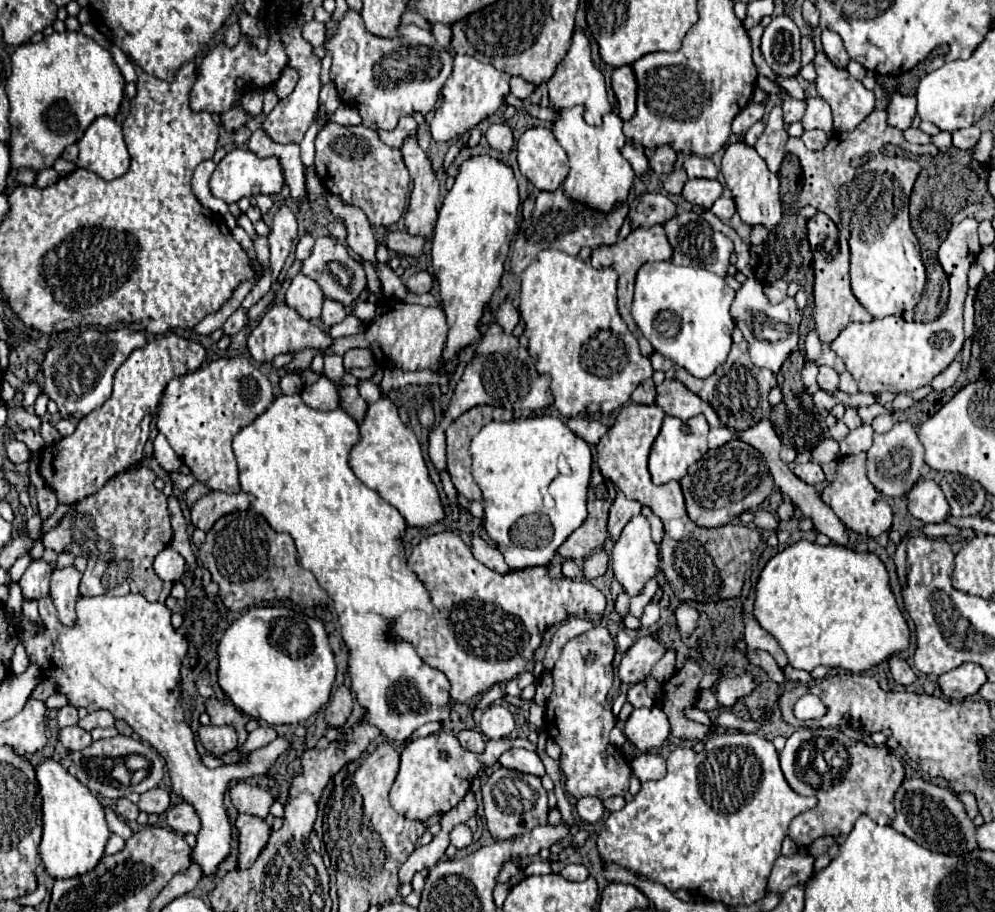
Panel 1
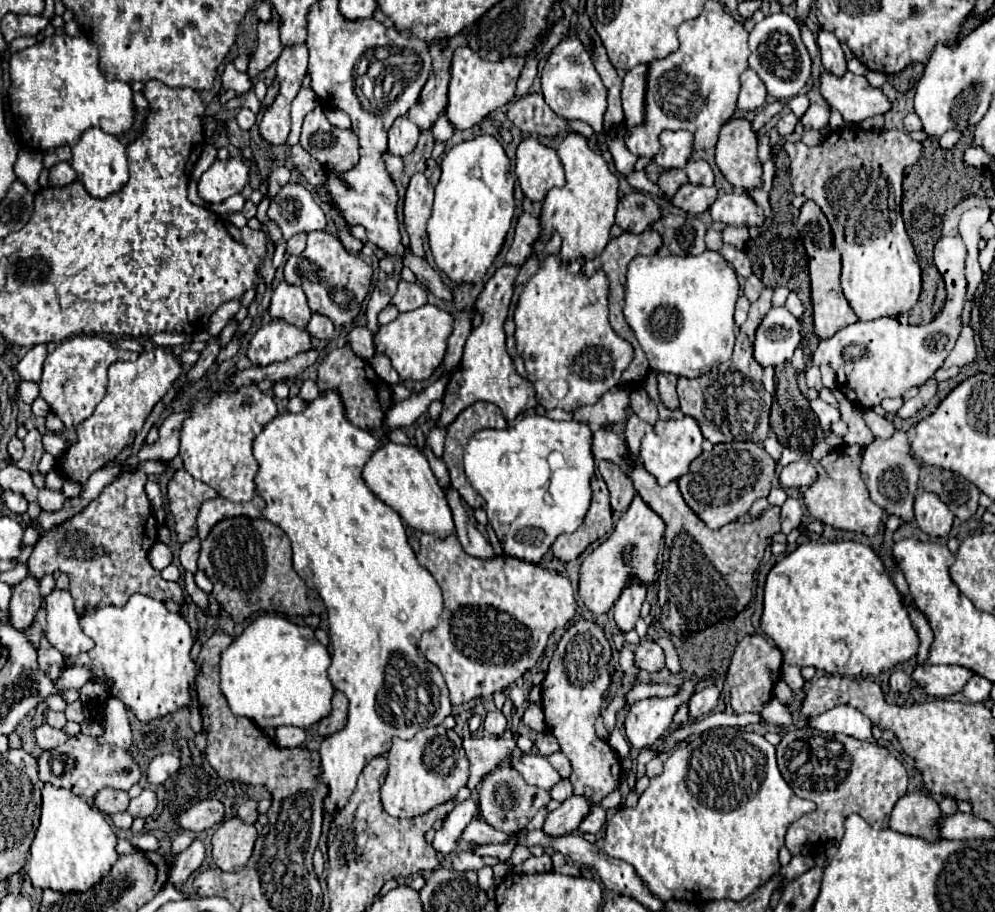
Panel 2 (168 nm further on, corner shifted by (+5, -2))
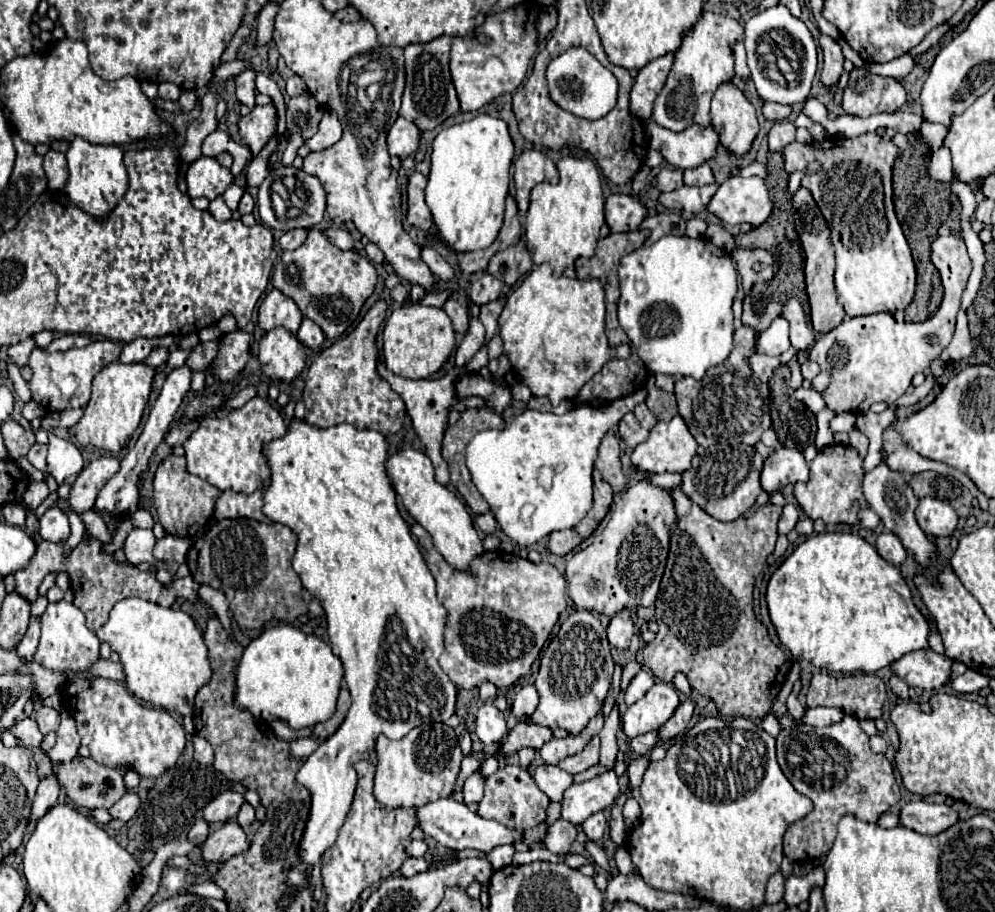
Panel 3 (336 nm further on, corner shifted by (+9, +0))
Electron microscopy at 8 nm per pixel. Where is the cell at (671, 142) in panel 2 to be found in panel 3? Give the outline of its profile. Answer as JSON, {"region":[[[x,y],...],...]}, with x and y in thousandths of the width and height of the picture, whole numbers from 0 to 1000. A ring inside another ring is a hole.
{"region":[[[656,130],[650,133],[650,148],[654,163],[664,166],[668,177],[682,185],[703,183],[717,174],[723,161],[723,146],[717,137],[694,137],[688,144],[676,146],[666,141]]]}

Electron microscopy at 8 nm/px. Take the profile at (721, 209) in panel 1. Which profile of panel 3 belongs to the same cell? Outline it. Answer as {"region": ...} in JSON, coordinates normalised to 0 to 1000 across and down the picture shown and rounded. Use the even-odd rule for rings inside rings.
{"region":[[[737,192],[723,203],[711,229],[727,245],[755,245],[763,249],[775,236],[775,227],[775,216],[767,196]]]}

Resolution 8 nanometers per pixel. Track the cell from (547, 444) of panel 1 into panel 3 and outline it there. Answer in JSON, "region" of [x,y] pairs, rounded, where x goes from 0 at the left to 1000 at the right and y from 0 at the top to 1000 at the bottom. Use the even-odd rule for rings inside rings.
{"region":[[[640,429],[636,433],[618,438],[608,446],[584,444],[570,451],[568,455],[529,448],[506,473],[481,473],[469,488],[469,514],[473,516],[477,534],[493,554],[504,582],[520,593],[522,600],[534,600],[560,580],[578,578],[592,563],[596,552],[594,519],[604,481],[614,468],[622,464],[628,453],[636,451],[636,446],[646,438],[648,429]]]}

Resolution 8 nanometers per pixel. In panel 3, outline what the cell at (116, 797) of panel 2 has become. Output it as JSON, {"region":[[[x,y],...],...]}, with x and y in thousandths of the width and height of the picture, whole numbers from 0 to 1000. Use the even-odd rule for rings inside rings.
{"region":[[[79,828],[79,830],[75,830],[75,834],[69,834],[63,839],[53,837],[53,848],[55,848],[57,856],[61,859],[61,865],[65,867],[67,876],[73,878],[73,883],[77,883],[77,885],[110,887],[114,880],[118,880],[128,870],[126,861],[124,861],[124,848],[120,848],[118,843],[112,843],[112,841],[99,839],[91,830]]]}

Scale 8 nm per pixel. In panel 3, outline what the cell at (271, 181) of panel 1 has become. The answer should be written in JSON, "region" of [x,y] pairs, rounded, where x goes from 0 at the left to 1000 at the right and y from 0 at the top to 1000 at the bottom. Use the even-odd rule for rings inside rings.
{"region":[[[200,172],[188,185],[188,212],[192,218],[208,216],[210,220],[222,214],[232,201],[232,188],[222,183],[214,172]]]}

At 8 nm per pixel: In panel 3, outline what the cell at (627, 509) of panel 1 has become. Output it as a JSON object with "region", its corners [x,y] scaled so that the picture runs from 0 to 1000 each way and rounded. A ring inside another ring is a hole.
{"region":[[[610,477],[604,484],[602,499],[598,505],[598,512],[602,514],[604,523],[616,534],[618,541],[624,541],[630,532],[630,523],[624,514],[624,503],[622,503],[622,481],[618,477]]]}

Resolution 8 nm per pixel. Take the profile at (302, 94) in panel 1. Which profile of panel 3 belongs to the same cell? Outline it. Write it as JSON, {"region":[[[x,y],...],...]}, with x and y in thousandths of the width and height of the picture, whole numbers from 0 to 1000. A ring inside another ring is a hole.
{"region":[[[274,115],[256,117],[250,126],[240,130],[240,148],[248,161],[258,170],[278,141],[278,120]]]}

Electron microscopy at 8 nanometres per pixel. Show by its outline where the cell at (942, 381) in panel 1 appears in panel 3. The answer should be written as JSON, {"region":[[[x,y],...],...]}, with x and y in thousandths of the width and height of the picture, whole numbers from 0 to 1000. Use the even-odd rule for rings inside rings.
{"region":[[[964,341],[958,374],[948,383],[946,394],[948,396],[964,396],[964,394],[974,391],[976,387],[978,387],[978,378],[976,378],[976,367],[972,361],[972,345],[968,341]]]}

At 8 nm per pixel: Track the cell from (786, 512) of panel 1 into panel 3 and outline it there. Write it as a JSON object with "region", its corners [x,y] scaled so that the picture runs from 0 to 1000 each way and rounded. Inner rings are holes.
{"region":[[[791,552],[791,554],[787,556],[787,565],[785,565],[785,569],[783,569],[783,584],[793,584],[793,582],[799,578],[801,569],[803,569],[801,556]]]}

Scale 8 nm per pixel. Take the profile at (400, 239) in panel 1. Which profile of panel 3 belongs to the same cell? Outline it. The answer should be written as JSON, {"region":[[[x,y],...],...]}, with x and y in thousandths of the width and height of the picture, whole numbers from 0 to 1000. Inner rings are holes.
{"region":[[[449,328],[447,334],[445,334],[445,341],[453,348],[455,361],[457,361],[461,367],[467,367],[469,361],[471,361],[471,345],[469,345],[469,339],[467,339],[465,334],[461,334],[459,330]]]}

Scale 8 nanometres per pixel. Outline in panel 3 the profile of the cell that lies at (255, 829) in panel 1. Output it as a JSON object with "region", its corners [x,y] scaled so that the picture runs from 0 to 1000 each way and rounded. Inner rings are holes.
{"region":[[[228,900],[208,918],[208,922],[202,929],[202,940],[208,946],[218,946],[218,944],[224,946],[248,931],[250,924],[244,909],[236,900]]]}

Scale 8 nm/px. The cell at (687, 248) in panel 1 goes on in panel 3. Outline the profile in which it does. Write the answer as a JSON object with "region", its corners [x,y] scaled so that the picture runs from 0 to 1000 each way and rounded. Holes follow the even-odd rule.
{"region":[[[662,234],[662,236],[650,238],[644,251],[654,253],[654,258],[648,264],[648,269],[654,269],[668,258],[688,258],[688,240],[680,234]]]}

